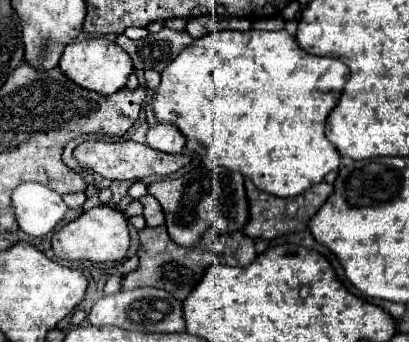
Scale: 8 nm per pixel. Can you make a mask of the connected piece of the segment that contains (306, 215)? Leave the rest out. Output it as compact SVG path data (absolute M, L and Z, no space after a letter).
M245 180L245 190L247 190L247 200L249 200L249 220L243 232L251 238L277 238L277 236L291 234L291 232L303 232L307 228L309 218L319 210L319 206L333 192L333 186L327 182L319 182L311 186L307 192L293 196L293 198L277 198L277 196L265 194L259 188L255 188L251 180Z

